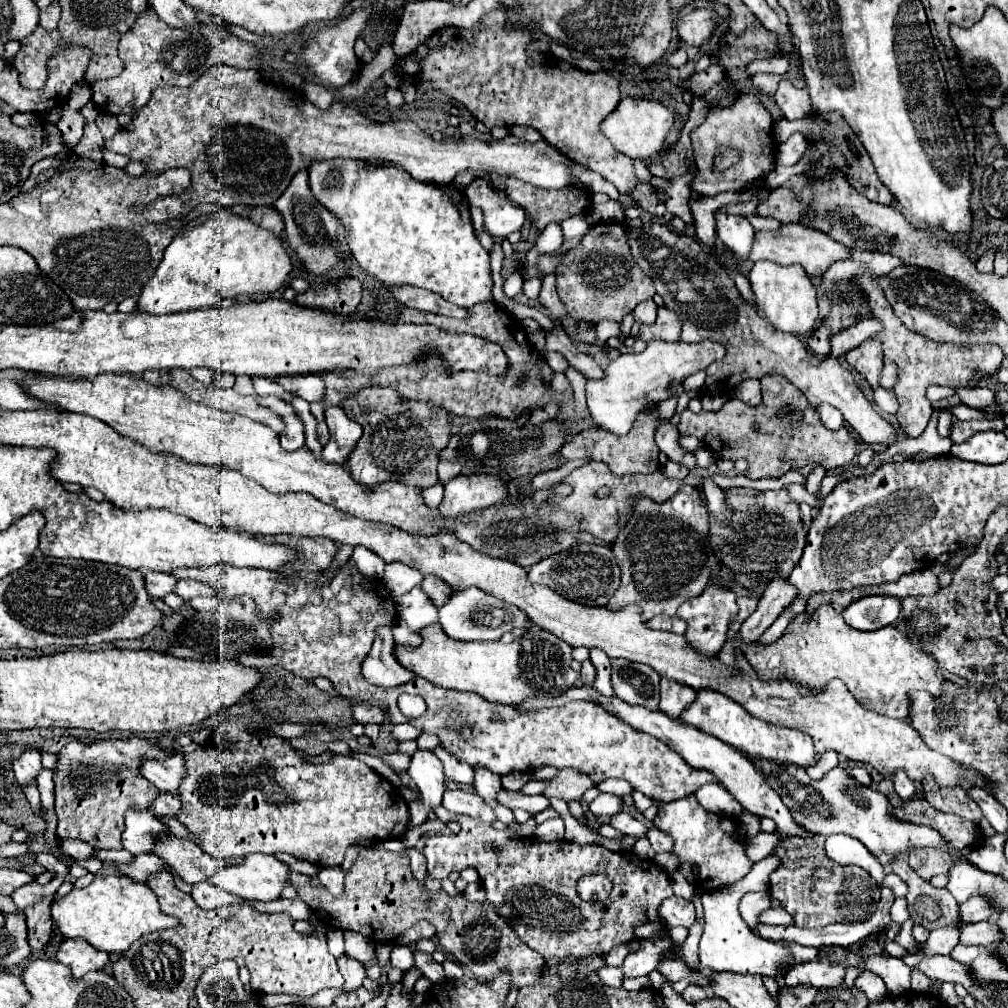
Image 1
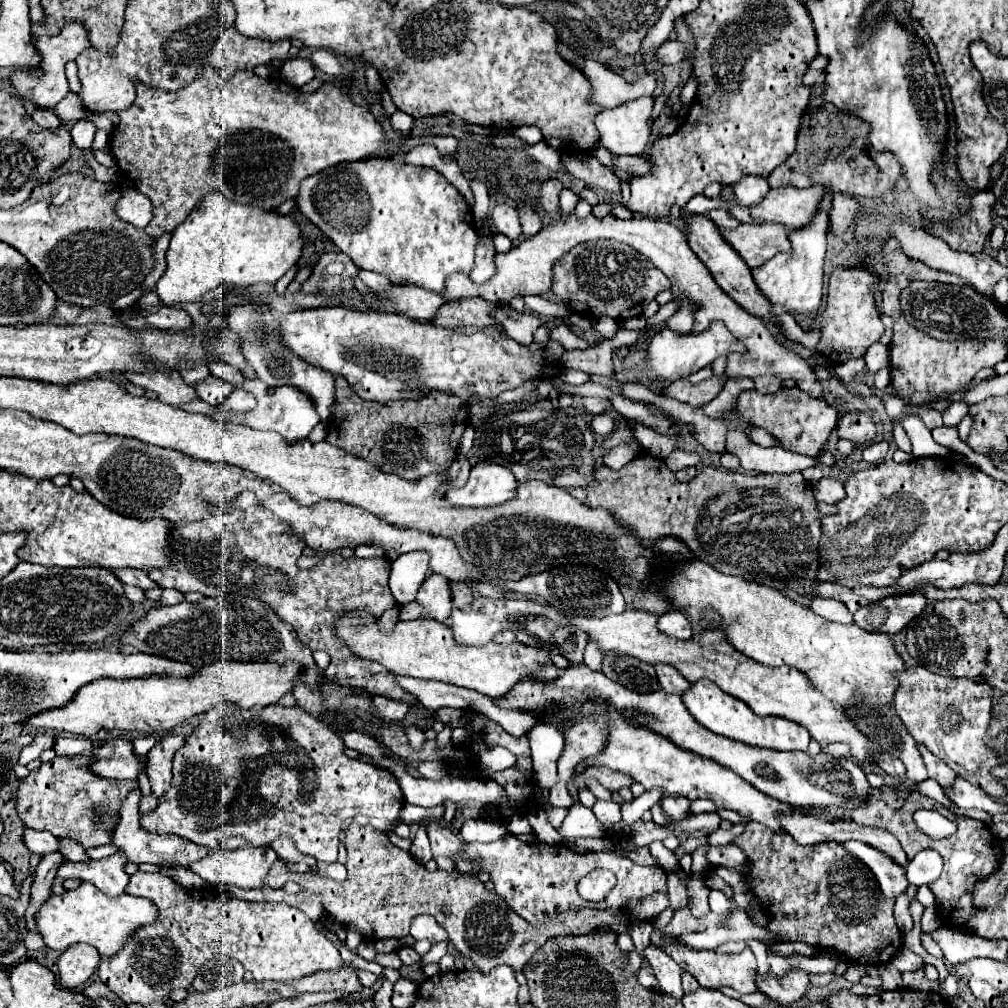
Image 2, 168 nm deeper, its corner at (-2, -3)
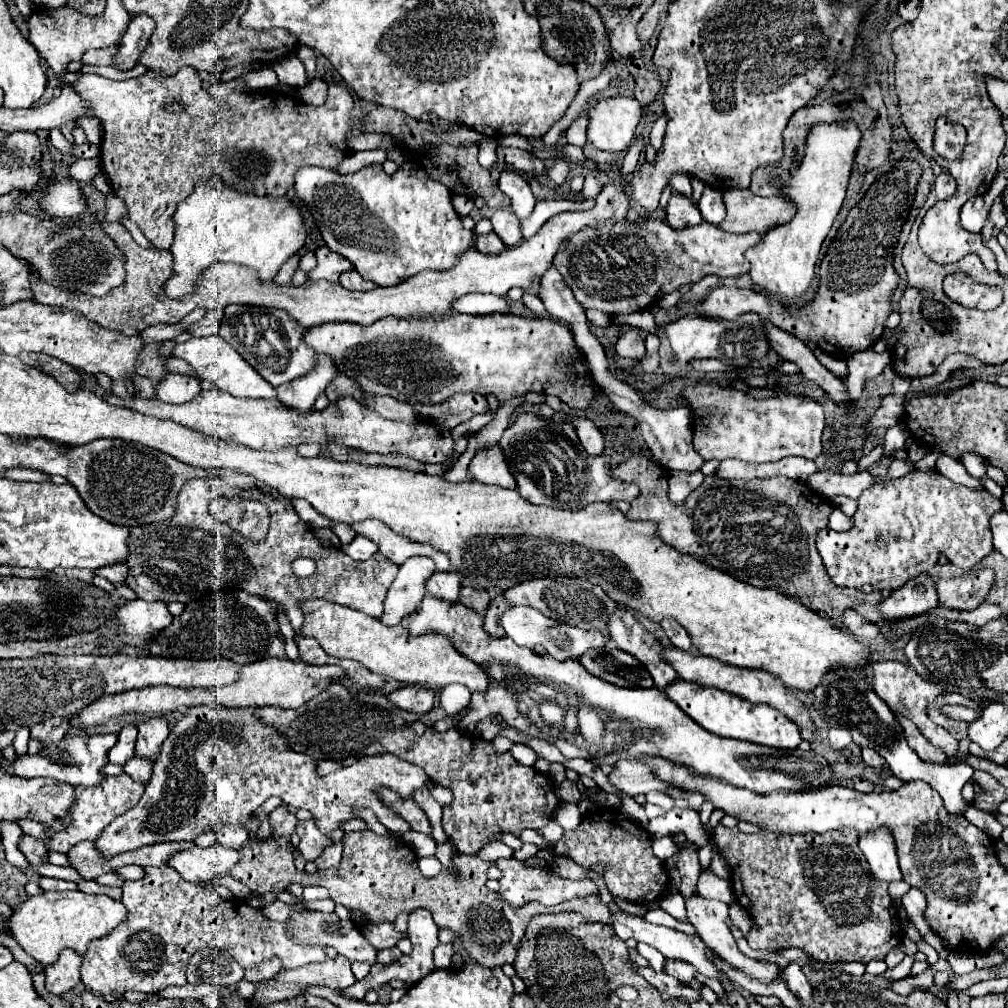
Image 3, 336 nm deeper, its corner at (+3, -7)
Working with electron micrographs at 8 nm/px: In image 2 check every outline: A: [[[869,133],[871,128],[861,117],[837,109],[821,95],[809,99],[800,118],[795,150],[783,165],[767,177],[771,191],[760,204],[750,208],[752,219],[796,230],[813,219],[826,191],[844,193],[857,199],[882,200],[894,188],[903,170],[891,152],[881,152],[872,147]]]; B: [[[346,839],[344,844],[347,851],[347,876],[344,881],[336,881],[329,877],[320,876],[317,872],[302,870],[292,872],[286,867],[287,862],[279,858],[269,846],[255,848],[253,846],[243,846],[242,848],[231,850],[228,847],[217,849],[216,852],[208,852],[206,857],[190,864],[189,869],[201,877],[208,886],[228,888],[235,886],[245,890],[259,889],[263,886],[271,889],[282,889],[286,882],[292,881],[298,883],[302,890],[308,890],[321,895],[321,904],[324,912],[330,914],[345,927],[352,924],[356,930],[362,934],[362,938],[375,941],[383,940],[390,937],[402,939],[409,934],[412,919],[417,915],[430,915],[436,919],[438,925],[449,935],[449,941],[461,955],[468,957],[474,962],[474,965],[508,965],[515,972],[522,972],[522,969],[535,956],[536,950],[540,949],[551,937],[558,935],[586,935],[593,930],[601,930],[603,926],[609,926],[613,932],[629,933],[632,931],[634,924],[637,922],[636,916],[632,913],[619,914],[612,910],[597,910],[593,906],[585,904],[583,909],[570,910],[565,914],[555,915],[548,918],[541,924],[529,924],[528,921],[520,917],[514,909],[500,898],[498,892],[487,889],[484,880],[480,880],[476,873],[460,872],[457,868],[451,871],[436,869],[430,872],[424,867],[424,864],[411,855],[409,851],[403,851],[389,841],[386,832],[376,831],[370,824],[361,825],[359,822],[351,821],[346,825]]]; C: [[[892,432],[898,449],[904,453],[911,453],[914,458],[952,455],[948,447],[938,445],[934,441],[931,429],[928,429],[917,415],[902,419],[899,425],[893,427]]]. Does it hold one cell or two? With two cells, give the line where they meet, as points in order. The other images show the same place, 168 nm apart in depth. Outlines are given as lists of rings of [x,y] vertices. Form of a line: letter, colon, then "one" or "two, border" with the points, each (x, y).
A: two, border (771, 188), (782, 186), (803, 188), (818, 183), (826, 190)
B: two, border (278, 857), (267, 870), (266, 884)
C: two, border (898, 425), (905, 431), (911, 443), (911, 452)

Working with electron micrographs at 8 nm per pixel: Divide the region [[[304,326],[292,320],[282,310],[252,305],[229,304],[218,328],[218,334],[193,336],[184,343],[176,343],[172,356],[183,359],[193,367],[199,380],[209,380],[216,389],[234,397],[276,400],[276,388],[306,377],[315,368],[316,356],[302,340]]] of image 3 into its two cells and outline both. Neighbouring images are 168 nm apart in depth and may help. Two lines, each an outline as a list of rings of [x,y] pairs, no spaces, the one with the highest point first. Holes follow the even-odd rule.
[[[229,304],[218,328],[218,334],[227,341],[255,372],[272,387],[306,377],[315,368],[316,356],[302,340],[304,326],[292,320],[282,310],[252,305]]]
[[[219,334],[204,337],[193,336],[184,343],[176,343],[172,352],[172,356],[187,361],[193,367],[199,380],[211,381],[220,391],[234,397],[276,400],[276,388],[267,384],[267,381],[264,381],[263,377],[255,372],[255,369],[252,369],[251,365],[247,364],[247,361],[244,361],[243,357]]]

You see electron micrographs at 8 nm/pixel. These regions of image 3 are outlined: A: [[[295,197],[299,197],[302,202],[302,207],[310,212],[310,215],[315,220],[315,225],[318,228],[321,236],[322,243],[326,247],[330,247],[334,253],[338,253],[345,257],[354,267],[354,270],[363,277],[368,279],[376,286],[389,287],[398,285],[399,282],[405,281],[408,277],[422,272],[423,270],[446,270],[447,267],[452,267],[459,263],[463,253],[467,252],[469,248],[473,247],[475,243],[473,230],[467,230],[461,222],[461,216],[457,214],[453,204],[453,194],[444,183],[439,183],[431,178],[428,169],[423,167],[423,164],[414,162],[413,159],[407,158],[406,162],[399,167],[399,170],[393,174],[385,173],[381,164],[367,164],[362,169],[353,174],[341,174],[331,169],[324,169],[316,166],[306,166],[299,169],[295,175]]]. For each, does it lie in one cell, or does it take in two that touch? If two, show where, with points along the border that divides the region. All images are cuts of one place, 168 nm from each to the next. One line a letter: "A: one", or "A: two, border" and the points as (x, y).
A: one

